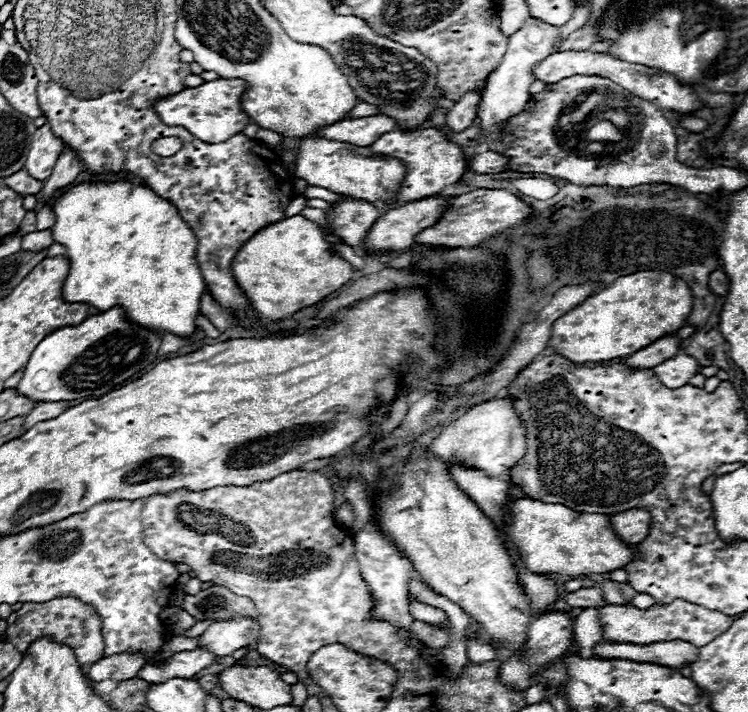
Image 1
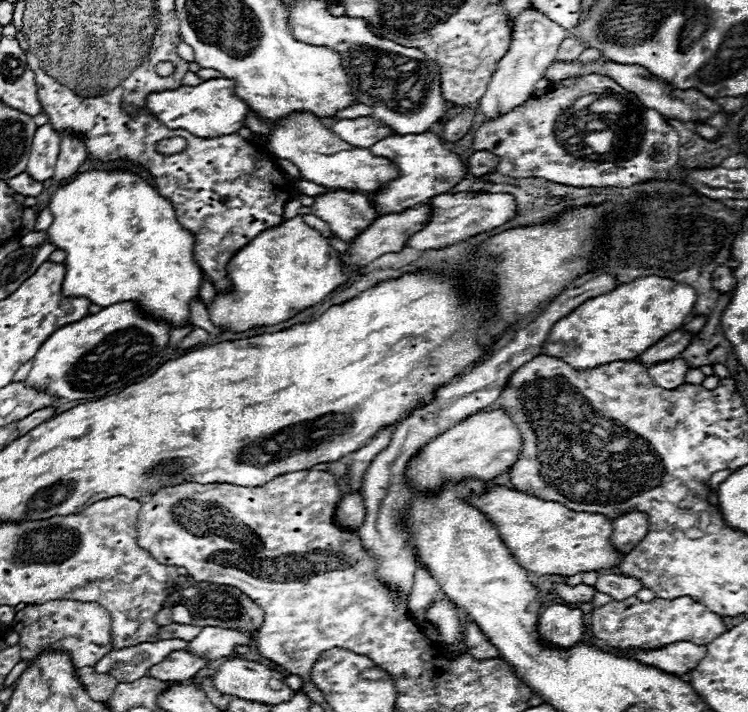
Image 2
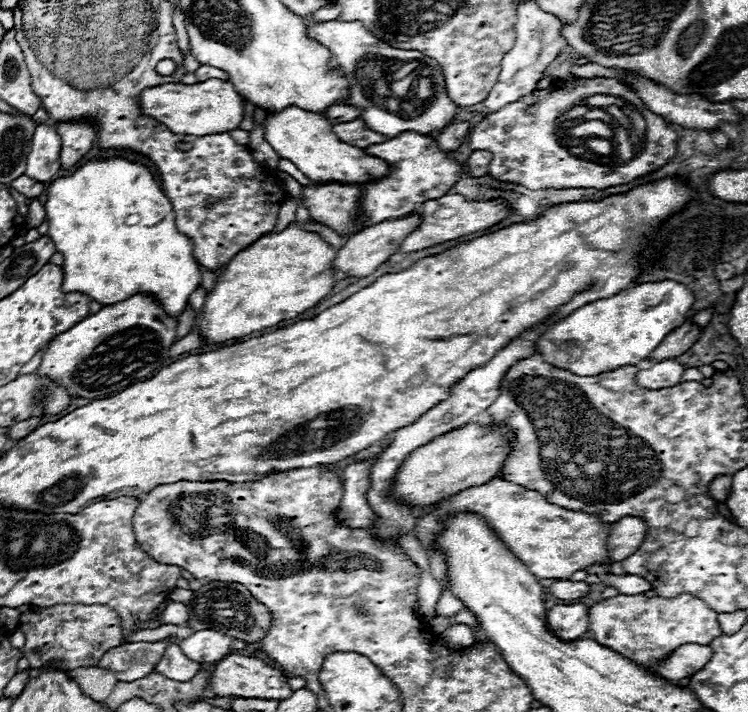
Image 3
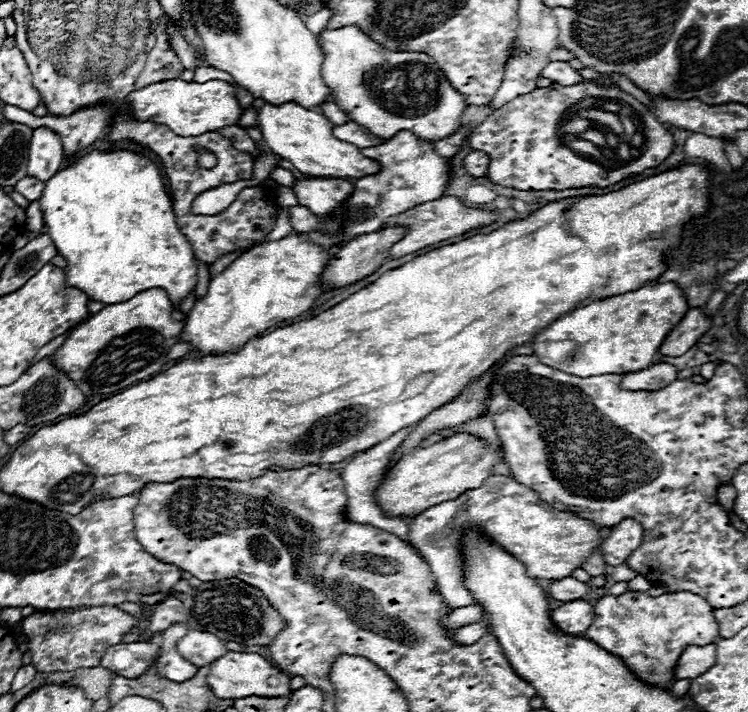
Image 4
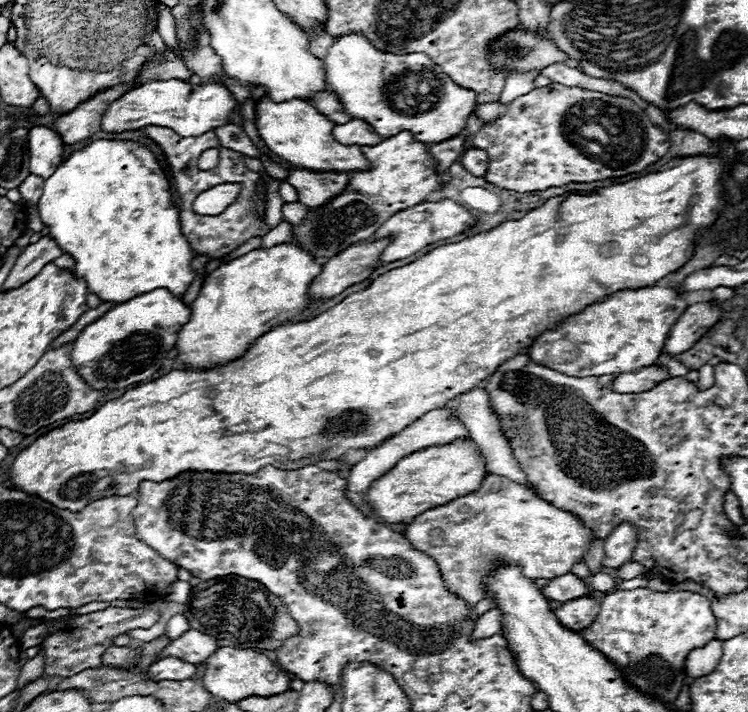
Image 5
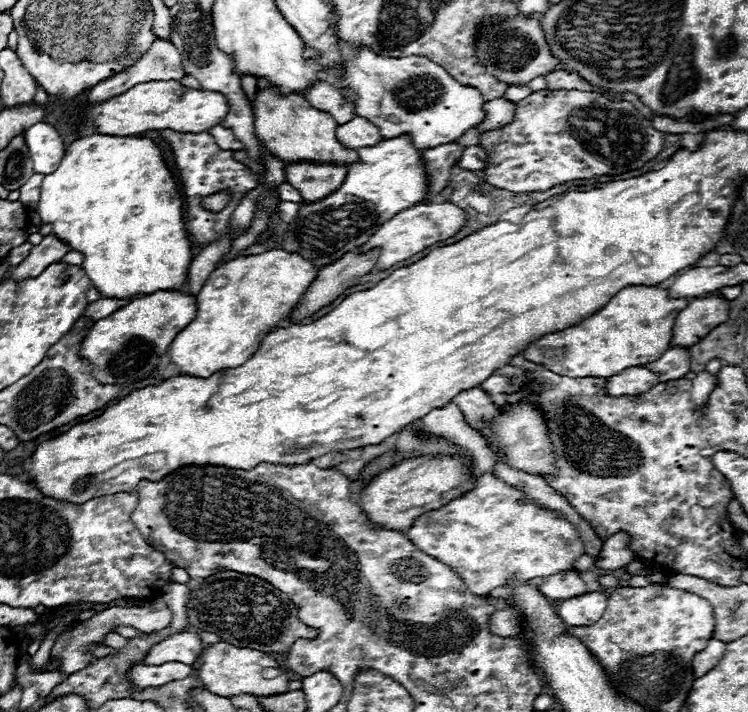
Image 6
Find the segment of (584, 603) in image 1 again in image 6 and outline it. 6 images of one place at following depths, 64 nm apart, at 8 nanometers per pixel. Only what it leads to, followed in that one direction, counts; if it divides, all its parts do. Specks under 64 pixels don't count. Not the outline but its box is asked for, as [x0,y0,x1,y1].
[538,570,588,600]

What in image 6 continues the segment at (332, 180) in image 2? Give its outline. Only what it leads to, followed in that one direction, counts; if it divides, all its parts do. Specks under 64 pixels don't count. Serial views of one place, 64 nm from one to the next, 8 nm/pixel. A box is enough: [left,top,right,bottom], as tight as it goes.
[254,88,358,166]

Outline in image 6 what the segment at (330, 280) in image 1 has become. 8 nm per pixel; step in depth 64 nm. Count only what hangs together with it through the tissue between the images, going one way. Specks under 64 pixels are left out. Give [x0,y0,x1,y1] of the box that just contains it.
[170,248,318,376]

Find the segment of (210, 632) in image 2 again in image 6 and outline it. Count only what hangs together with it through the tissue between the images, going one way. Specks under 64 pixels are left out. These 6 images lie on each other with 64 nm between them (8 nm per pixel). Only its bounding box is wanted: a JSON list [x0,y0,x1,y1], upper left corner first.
[144,632,208,664]

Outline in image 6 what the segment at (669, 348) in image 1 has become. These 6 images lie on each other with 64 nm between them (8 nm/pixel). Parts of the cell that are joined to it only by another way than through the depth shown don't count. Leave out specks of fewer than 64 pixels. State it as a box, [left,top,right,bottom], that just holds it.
[672,296,728,348]

